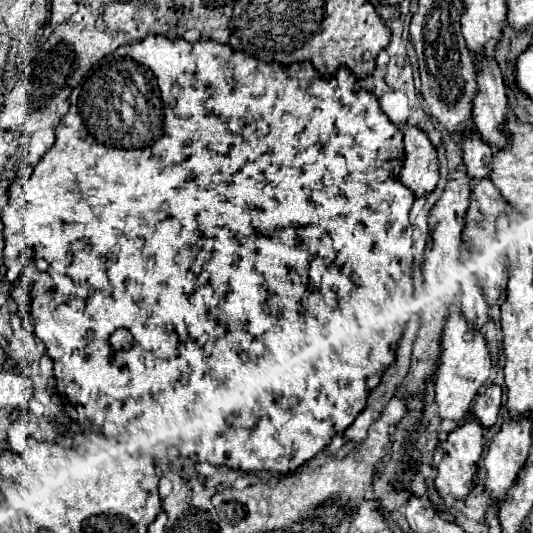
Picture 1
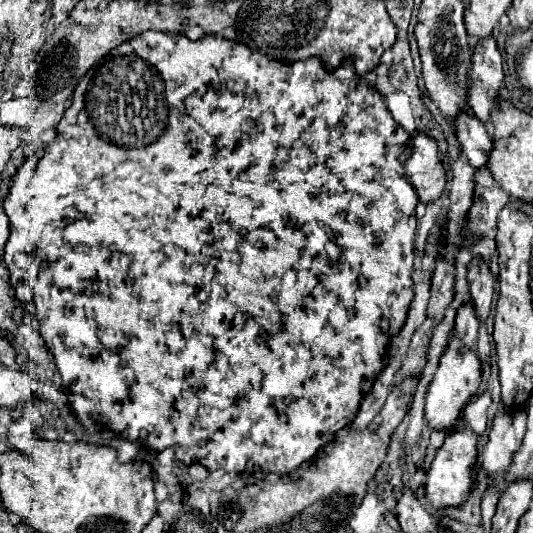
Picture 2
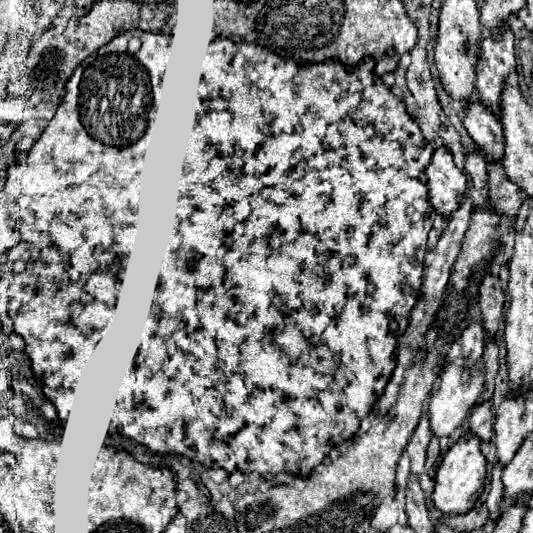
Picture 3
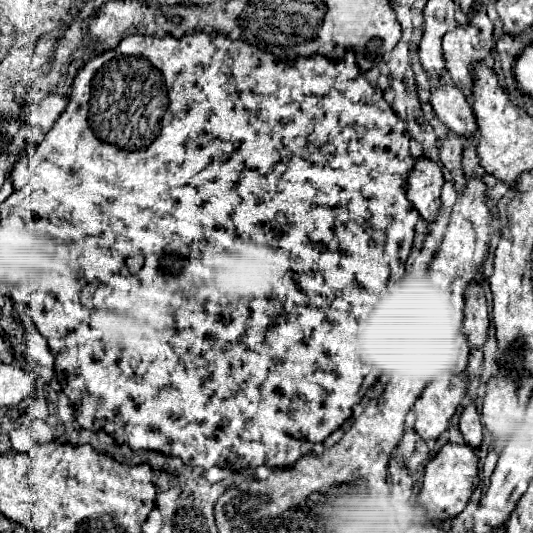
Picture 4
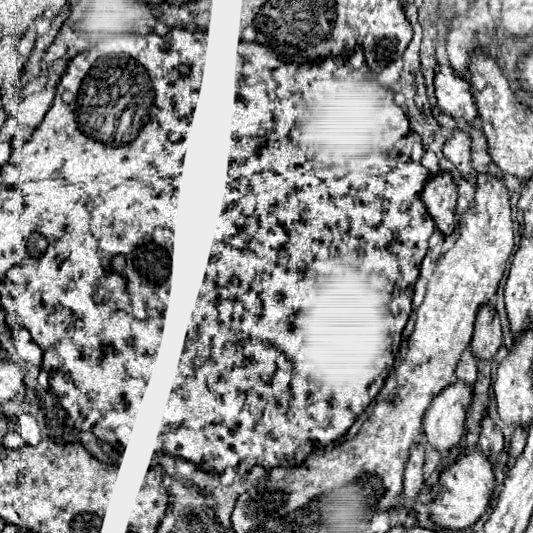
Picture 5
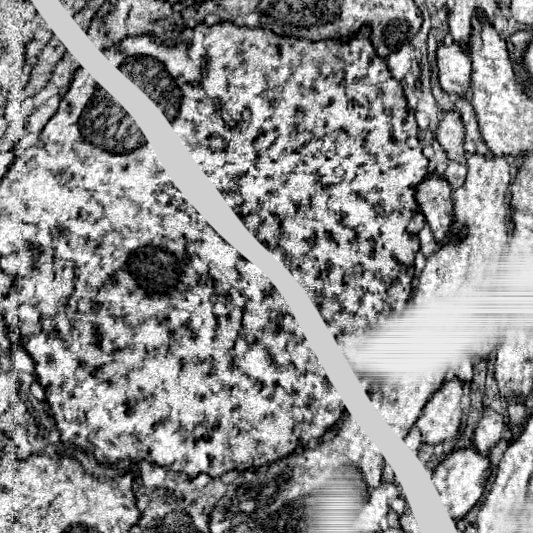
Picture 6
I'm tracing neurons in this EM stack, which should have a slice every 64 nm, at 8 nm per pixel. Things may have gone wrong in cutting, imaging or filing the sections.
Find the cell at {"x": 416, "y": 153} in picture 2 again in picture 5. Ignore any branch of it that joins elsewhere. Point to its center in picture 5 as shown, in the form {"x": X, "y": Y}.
{"x": 440, "y": 196}

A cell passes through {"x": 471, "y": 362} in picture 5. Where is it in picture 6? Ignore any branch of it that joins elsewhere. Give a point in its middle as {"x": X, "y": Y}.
{"x": 442, "y": 419}

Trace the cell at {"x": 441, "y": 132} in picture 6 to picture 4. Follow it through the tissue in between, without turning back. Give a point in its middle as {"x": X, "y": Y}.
{"x": 450, "y": 150}

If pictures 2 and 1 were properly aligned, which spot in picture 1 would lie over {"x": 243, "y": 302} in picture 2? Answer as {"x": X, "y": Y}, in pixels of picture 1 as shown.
{"x": 238, "y": 305}

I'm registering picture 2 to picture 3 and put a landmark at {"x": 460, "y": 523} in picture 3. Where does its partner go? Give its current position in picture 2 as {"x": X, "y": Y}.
{"x": 451, "y": 521}

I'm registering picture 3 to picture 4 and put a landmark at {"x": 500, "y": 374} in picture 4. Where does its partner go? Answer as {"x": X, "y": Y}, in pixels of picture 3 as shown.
{"x": 510, "y": 376}

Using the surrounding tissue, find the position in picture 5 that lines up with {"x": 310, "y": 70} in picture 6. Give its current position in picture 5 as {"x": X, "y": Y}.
{"x": 306, "y": 85}

